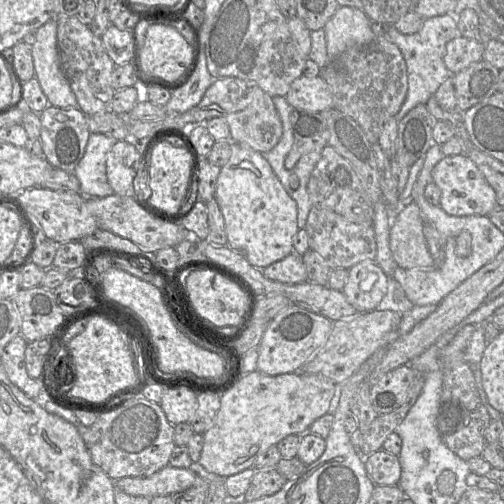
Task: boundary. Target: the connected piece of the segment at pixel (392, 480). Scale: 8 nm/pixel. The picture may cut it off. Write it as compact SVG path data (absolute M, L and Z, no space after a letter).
M381 449L364 458L366 471L375 485L397 485L401 477L399 456Z

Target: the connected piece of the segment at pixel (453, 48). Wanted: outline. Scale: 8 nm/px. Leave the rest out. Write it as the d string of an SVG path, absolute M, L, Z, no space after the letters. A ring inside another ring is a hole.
M459 36L446 45L444 63L454 75L470 65L483 60L485 44L481 41Z

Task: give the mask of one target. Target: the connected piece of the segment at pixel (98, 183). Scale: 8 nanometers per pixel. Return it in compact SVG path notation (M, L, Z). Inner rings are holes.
M90 133L84 155L73 171L83 196L104 198L114 194L106 176L106 160L117 141L102 133Z

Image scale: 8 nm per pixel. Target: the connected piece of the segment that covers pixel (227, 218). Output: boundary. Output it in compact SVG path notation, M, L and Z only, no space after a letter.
M232 142L230 158L221 167L217 178L215 199L224 217L228 245L241 252L251 265L264 269L293 252L293 238L299 230L297 204L286 192L263 153Z

